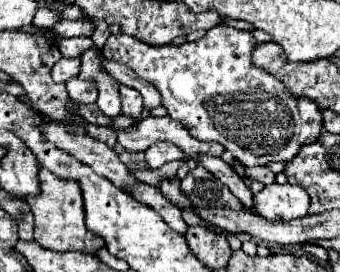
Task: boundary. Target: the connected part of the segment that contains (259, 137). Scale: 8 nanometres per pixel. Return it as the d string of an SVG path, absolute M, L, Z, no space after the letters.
M216 25L208 29L206 35L194 43L186 41L182 45L164 45L164 47L146 45L124 33L110 35L106 45L102 47L102 55L108 61L124 63L138 77L150 81L160 91L162 105L168 109L170 117L184 123L196 139L212 143L216 141L224 145L242 165L256 167L256 165L266 165L270 161L290 161L298 153L300 145L318 139L322 131L322 119L320 119L320 107L314 101L306 97L294 97L276 77L254 67L250 59L250 51L254 45L256 41L248 31L240 31L228 25Z

